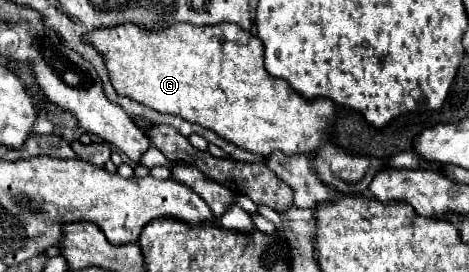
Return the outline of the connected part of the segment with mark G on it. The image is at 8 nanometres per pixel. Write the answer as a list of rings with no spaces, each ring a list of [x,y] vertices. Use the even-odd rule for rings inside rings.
[[[121,24],[87,34],[87,42],[105,56],[109,78],[121,96],[133,98],[157,112],[177,114],[187,122],[201,124],[243,150],[261,156],[269,156],[279,150],[287,156],[295,156],[315,154],[323,144],[327,144],[327,134],[323,134],[323,130],[335,122],[337,104],[329,98],[305,98],[283,78],[269,76],[263,66],[263,44],[257,36],[235,24],[175,24],[159,32],[147,32],[133,24]]]

